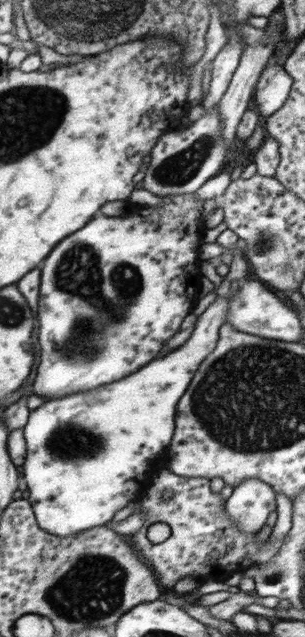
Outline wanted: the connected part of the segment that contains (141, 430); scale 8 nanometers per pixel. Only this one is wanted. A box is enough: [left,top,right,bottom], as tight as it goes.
[21,296,227,537]

